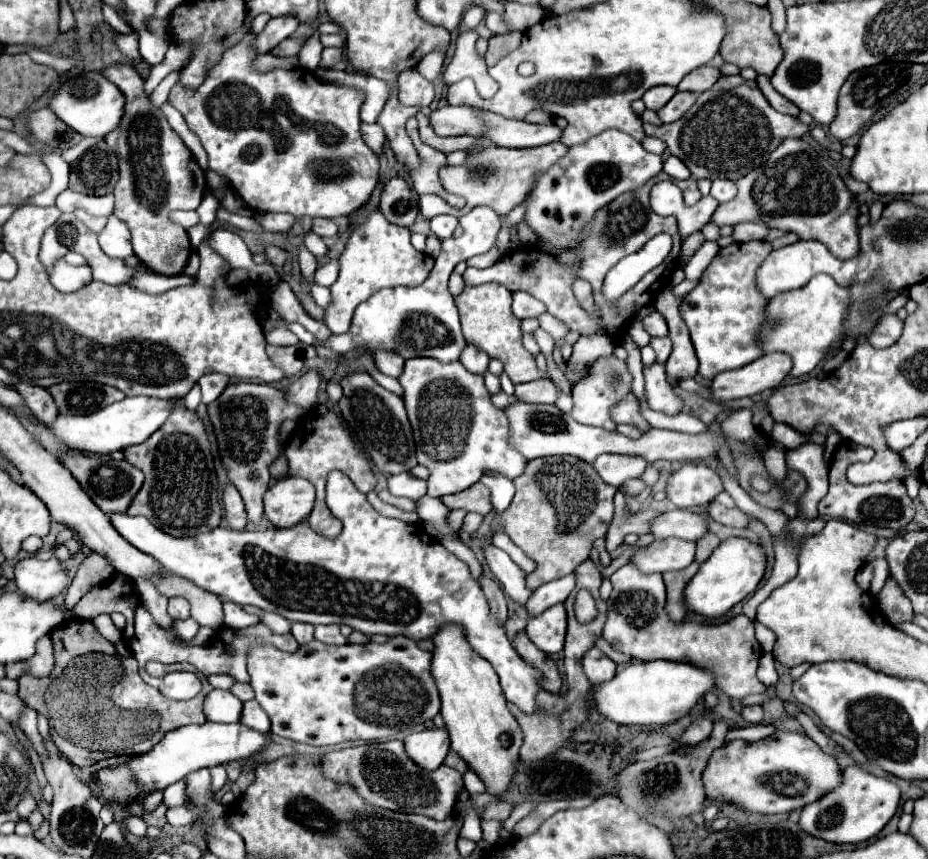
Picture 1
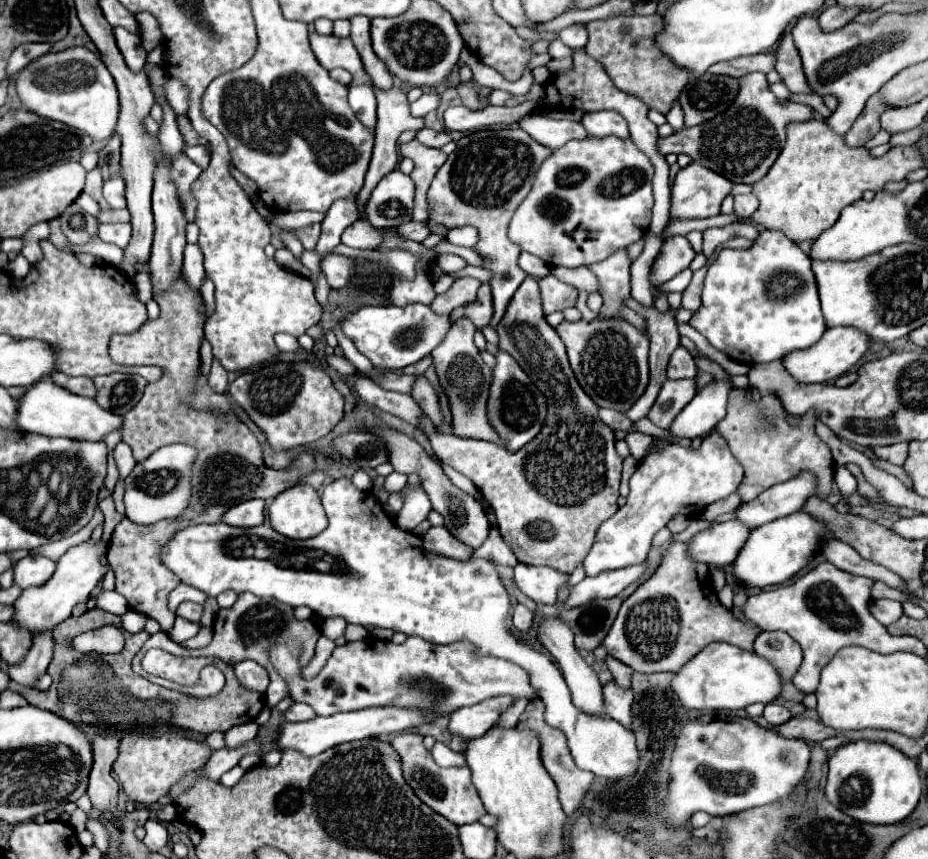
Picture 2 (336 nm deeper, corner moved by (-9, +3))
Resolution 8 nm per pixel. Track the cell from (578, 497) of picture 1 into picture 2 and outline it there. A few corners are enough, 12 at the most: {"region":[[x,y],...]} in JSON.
{"region":[[534,277],[496,331],[548,401],[516,453],[434,431],[520,563],[572,573],[618,511],[614,431]]}

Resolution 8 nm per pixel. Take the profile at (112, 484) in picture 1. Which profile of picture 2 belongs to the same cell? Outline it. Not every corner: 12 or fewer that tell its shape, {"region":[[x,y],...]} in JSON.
{"region":[[168,445],[126,477],[126,517],[176,519],[196,449]]}

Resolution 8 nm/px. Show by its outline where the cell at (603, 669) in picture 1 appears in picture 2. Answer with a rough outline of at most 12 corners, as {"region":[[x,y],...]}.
{"region":[[604,685],[606,717],[632,729],[632,691]]}

